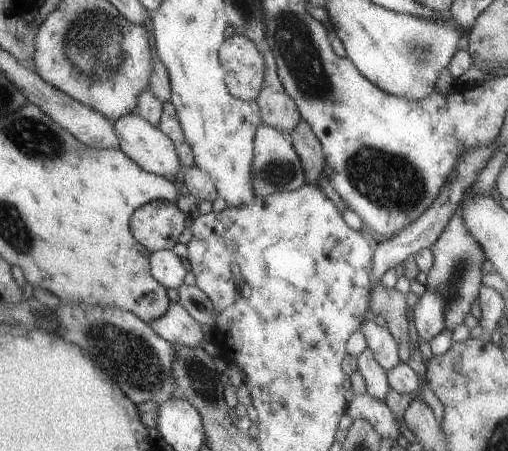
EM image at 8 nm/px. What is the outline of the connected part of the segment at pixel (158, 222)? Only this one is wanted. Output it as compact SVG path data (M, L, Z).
M152 200L138 206L130 216L132 235L151 252L171 249L184 231L186 217L175 202Z

